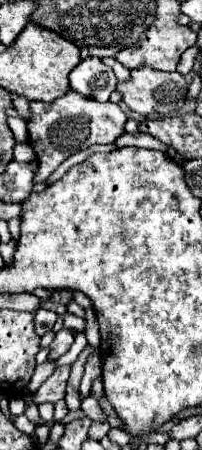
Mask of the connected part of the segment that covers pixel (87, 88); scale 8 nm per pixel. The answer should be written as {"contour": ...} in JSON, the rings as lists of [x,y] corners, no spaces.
{"contour":[[[85,58],[81,60],[69,76],[71,88],[87,98],[95,98],[99,102],[107,102],[109,94],[117,86],[117,78],[113,70],[101,58]]]}

